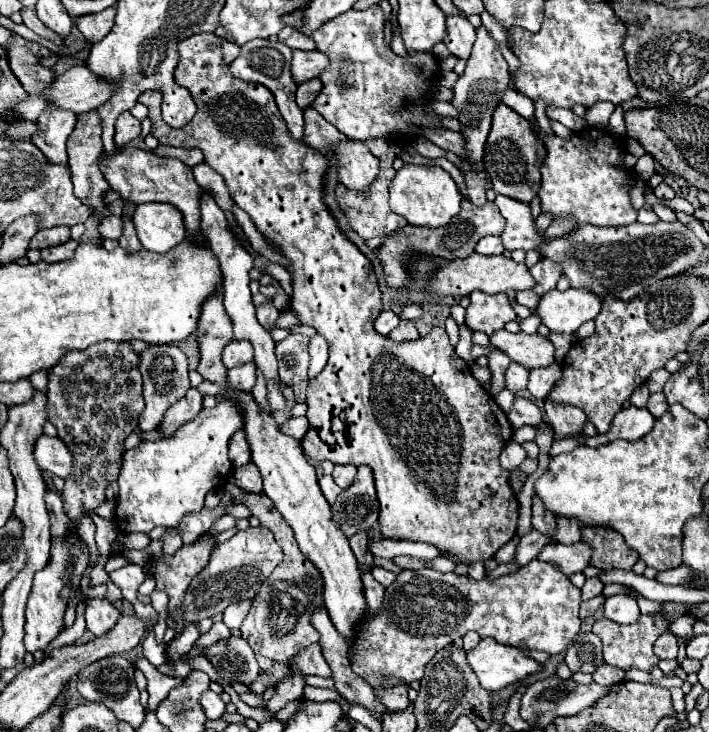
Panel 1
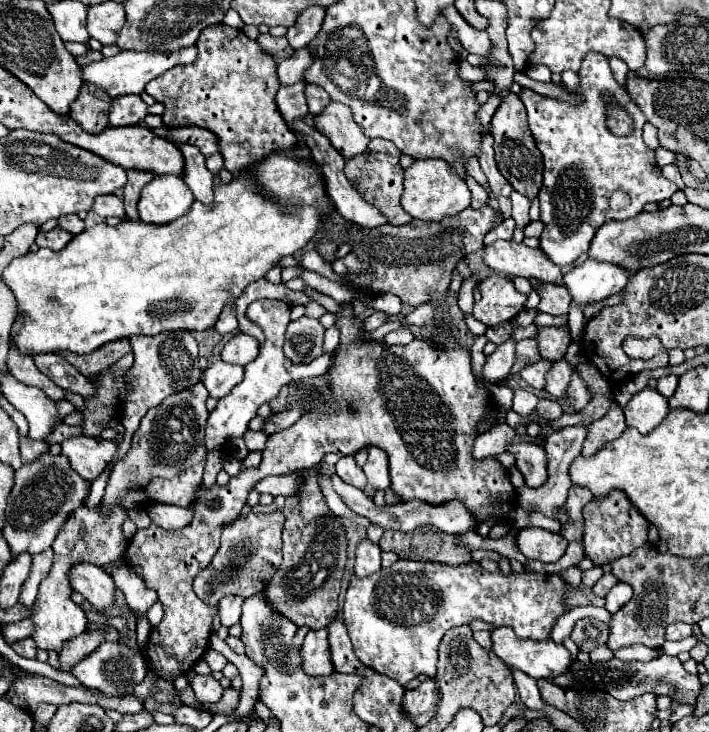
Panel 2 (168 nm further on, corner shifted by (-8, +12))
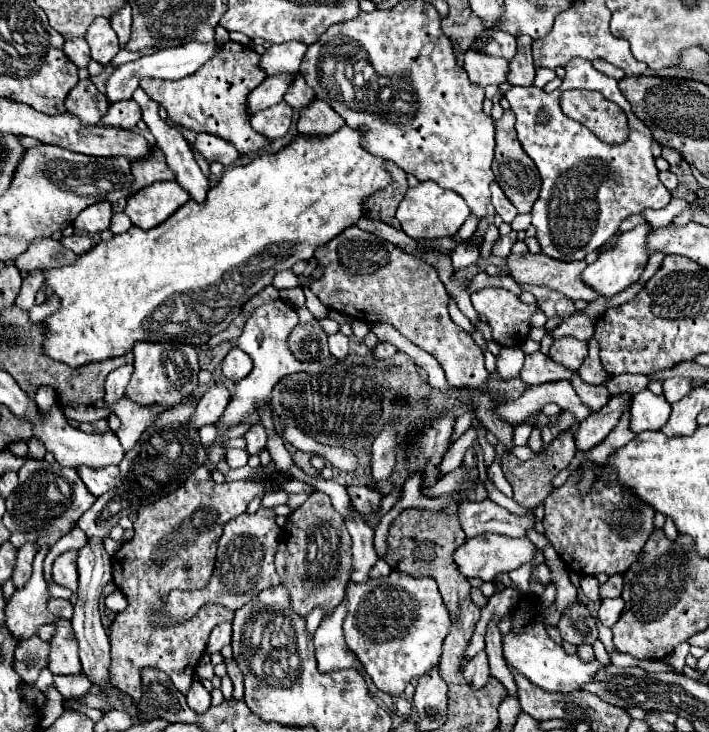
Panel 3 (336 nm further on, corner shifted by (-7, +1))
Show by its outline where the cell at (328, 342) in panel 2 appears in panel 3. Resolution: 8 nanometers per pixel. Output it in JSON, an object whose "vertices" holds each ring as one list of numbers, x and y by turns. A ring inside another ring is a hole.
{"vertices":[[343,333,329,335,329,349,331,349,331,355,333,355,335,359,345,359,345,355,347,355,347,345,349,345,349,339,347,339]]}

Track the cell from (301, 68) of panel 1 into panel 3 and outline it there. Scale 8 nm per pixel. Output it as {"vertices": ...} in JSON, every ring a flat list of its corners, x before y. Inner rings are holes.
{"vertices":[[275,75,273,79,265,79,261,85,257,85,247,99,247,113,253,115,257,111,263,111,275,103,283,101,283,95,289,87,289,79,293,79,291,75]]}

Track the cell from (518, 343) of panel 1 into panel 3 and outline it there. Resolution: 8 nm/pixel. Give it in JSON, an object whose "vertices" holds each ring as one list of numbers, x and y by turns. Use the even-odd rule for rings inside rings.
{"vertices":[[573,337,557,339,551,345,549,357,555,363,559,363,559,365,577,371,581,367,583,359,587,357,587,343,585,341,579,341,579,339,573,339]]}

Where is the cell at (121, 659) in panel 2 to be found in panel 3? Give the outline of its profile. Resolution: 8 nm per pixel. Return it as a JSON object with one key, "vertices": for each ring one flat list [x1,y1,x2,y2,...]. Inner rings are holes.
{"vertices":[[69,675,69,677,55,677,53,685,57,687,57,691,69,699,69,697,83,697,93,685,89,683,89,679,85,675]]}

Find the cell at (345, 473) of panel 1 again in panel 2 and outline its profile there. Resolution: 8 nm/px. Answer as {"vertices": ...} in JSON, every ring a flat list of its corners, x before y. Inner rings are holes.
{"vertices":[[344,456,336,462,336,474,346,480,348,484,354,484,356,488,364,488,366,484,366,476,364,476,364,470,354,464,354,456]]}

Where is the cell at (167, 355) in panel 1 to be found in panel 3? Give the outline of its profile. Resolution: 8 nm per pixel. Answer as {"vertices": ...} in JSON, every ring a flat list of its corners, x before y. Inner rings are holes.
{"vertices":[[139,341,133,347,135,353,135,371,127,385,125,397,139,405,167,405,173,407,179,403,198,403,208,386,198,382,198,355,191,345,183,343,147,343]]}

